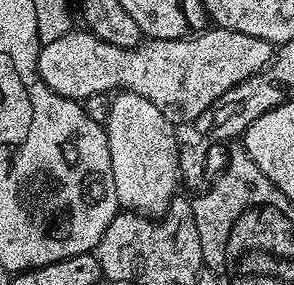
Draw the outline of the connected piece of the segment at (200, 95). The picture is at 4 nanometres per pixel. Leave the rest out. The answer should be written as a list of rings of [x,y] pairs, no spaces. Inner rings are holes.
[[[215,27],[205,28],[182,39],[144,39],[133,49],[116,47],[114,43],[98,39],[90,31],[83,32],[71,31],[54,42],[41,44],[36,70],[46,87],[66,99],[81,103],[90,95],[111,94],[113,91],[142,95],[142,99],[150,99],[150,103],[154,103],[154,107],[158,107],[158,111],[162,111],[162,115],[166,115],[166,119],[177,127],[191,126],[217,99],[226,95],[226,91],[262,72],[274,56],[274,47],[266,39],[254,39],[254,35],[242,35],[238,31]]]

